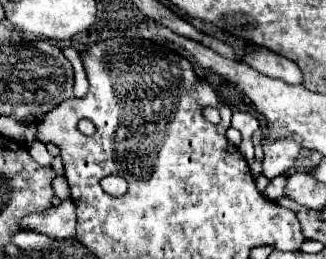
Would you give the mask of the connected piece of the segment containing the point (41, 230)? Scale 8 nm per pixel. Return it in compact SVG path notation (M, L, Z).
M64 200L60 206L52 206L48 212L30 214L22 218L22 226L38 234L48 234L58 240L76 238L76 228L78 228L76 206L72 200Z

